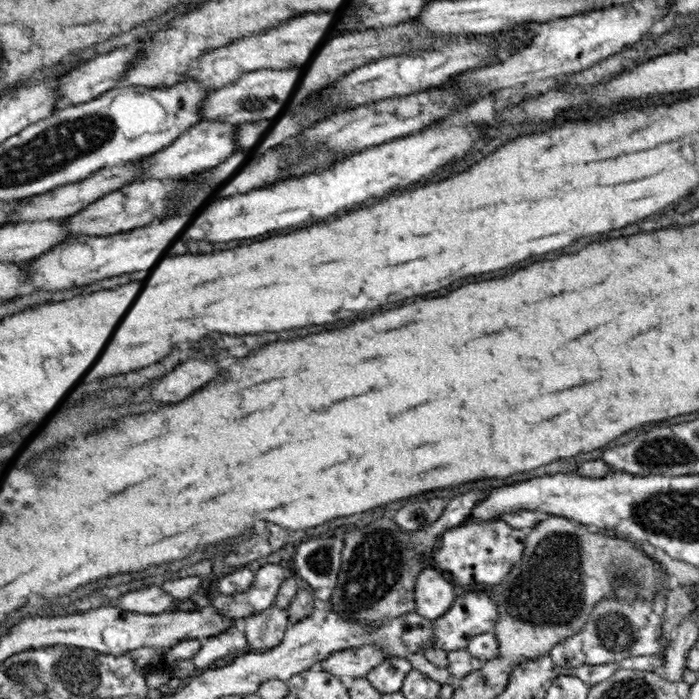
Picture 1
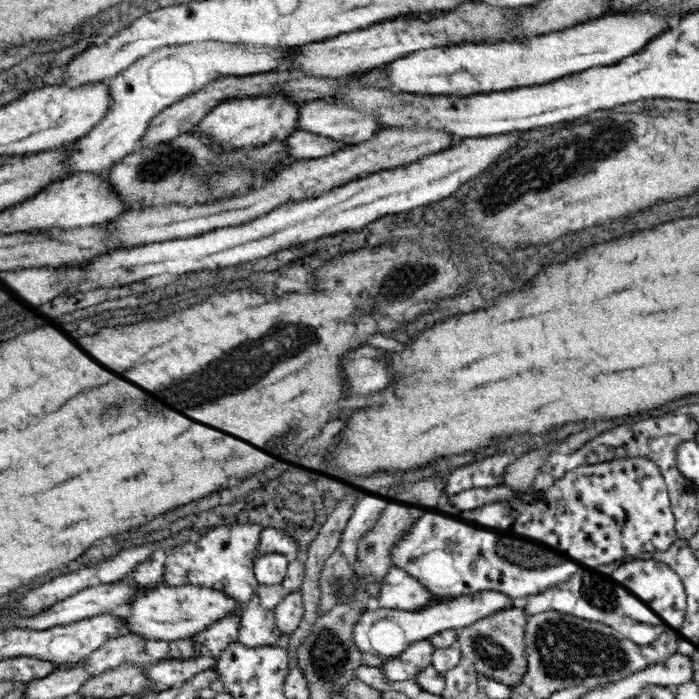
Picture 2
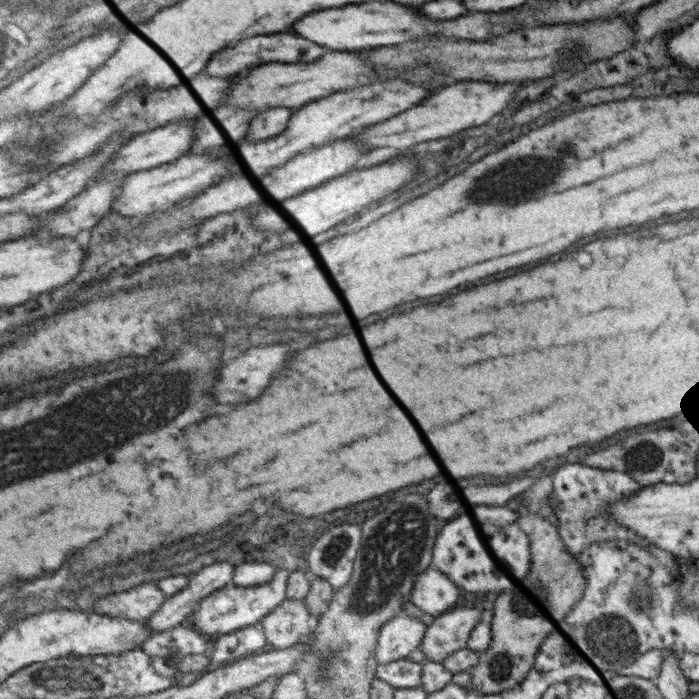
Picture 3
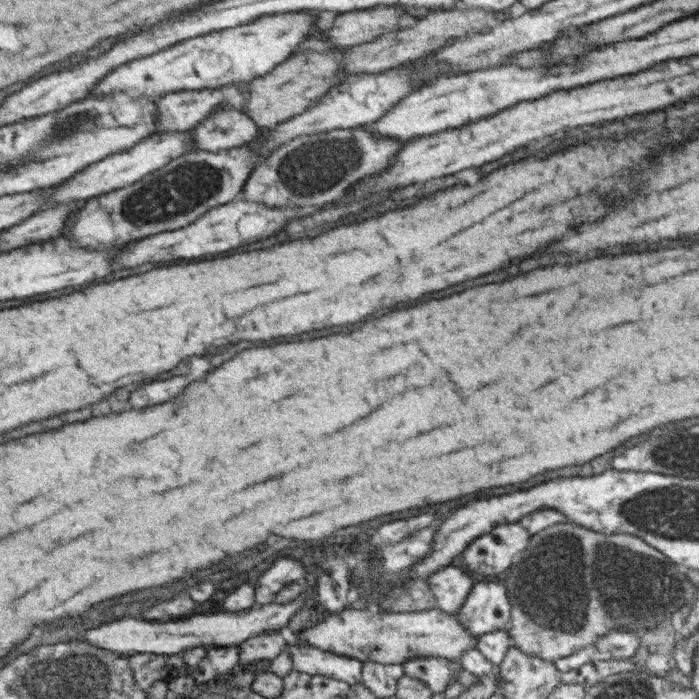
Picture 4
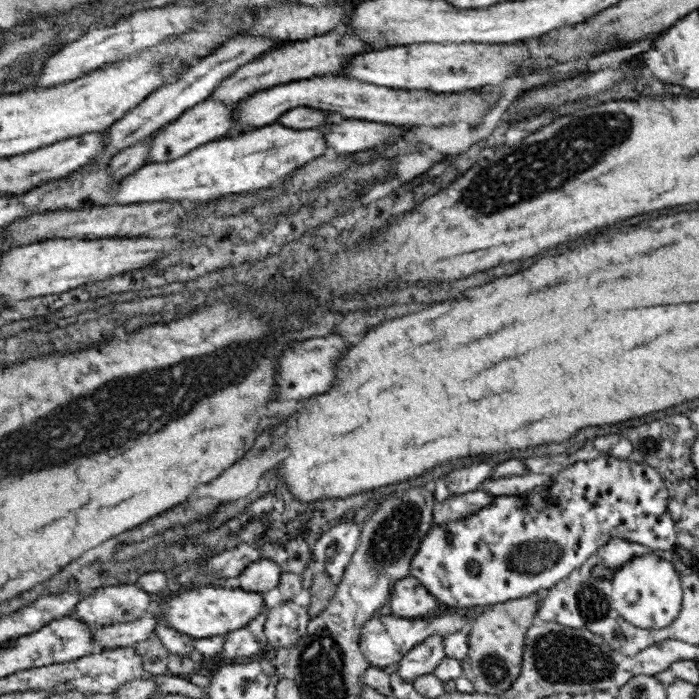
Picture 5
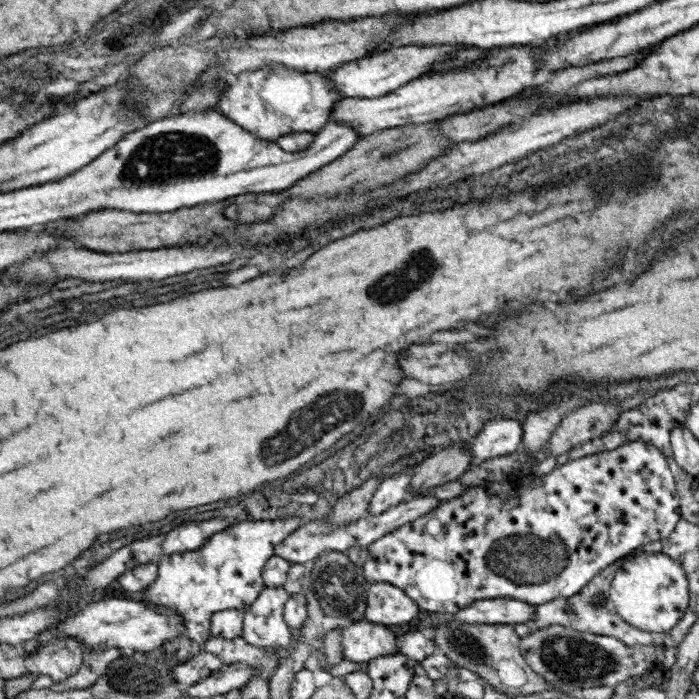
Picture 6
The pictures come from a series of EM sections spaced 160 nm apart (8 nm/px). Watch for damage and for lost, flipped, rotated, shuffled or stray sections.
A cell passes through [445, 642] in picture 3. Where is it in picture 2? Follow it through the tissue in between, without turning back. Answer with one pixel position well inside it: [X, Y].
[407, 666]

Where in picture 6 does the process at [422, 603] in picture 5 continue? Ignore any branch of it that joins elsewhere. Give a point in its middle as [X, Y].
[386, 604]

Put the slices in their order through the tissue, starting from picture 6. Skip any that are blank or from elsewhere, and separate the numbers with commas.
6, 2, 5, 3, 1, 4

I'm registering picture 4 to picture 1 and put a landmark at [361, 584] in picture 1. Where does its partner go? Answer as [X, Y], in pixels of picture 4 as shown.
[364, 586]

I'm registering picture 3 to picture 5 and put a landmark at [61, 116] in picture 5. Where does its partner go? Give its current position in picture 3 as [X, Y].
[69, 111]

